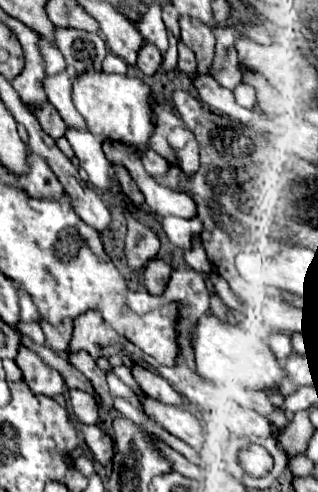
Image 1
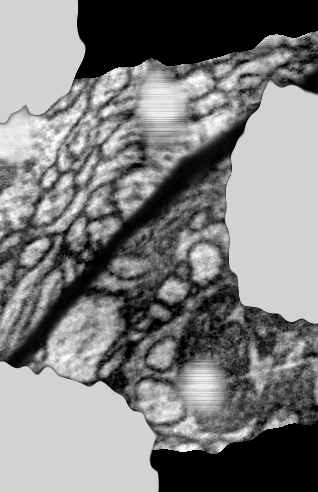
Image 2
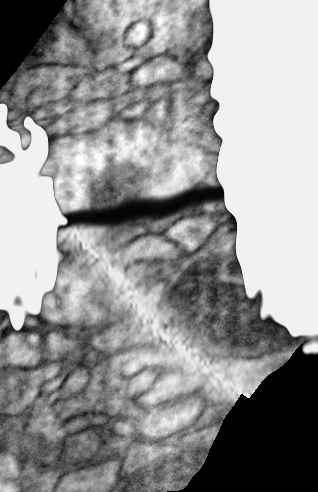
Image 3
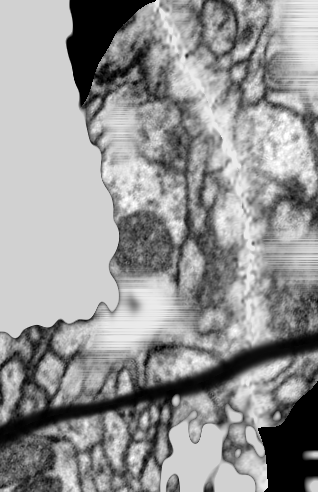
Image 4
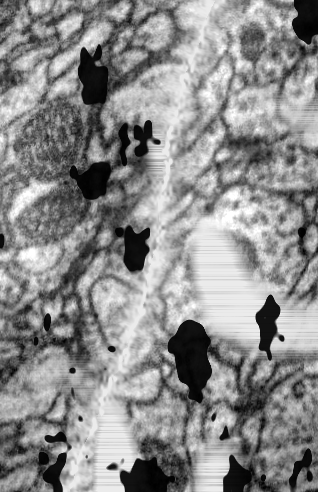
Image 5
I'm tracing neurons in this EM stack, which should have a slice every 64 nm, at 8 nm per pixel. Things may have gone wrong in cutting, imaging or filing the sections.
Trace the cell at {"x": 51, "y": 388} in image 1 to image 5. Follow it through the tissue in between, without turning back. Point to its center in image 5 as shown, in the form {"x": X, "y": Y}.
{"x": 264, "y": 367}

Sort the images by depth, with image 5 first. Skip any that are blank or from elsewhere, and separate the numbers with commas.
5, 4, 3, 1, 2

